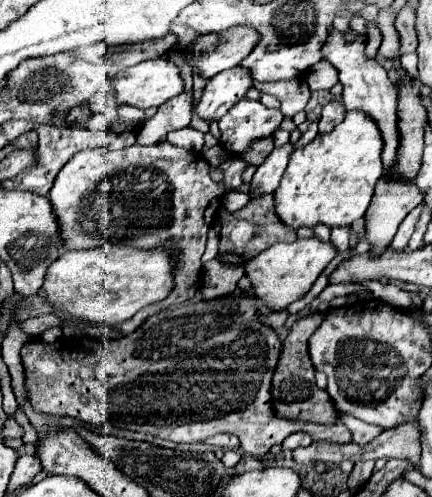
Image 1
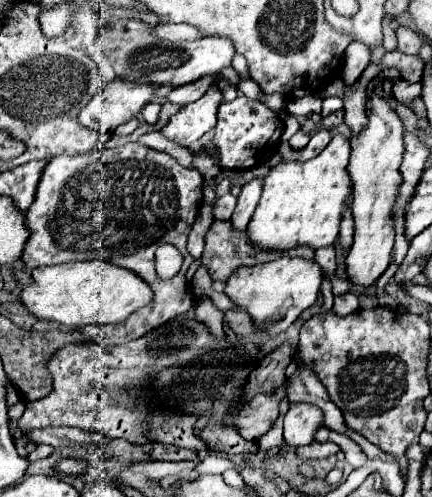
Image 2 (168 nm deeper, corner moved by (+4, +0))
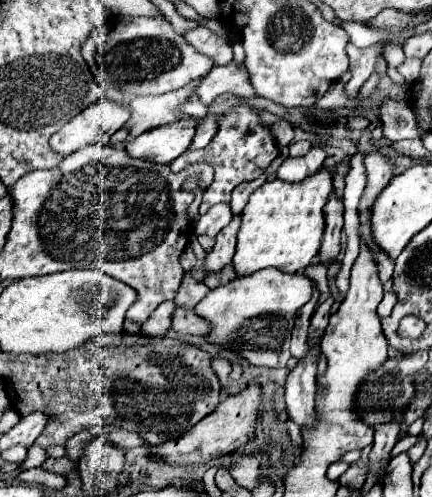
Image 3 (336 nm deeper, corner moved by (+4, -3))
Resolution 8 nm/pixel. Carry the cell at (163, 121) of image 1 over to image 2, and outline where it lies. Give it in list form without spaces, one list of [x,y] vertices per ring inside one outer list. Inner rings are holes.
[[[203,76],[201,80],[195,80],[195,82],[187,84],[187,86],[179,86],[179,88],[169,92],[167,100],[171,104],[175,104],[175,106],[187,106],[187,104],[199,100],[207,92],[207,88],[217,82],[217,78],[219,76]]]

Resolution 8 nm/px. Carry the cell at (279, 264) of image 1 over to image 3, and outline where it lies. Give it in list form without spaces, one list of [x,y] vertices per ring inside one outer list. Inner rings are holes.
[[[267,267],[209,291],[193,311],[209,323],[209,343],[239,353],[255,367],[275,369],[285,367],[291,357],[289,341],[295,313],[311,299],[311,293],[313,281],[307,275],[287,275],[275,267]]]

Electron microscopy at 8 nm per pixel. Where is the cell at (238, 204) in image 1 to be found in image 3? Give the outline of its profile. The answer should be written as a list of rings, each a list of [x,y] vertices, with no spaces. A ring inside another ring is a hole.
[[[215,205],[211,207],[199,221],[197,221],[197,227],[195,227],[195,233],[197,235],[211,235],[215,237],[229,221],[231,221],[231,209],[229,205]]]

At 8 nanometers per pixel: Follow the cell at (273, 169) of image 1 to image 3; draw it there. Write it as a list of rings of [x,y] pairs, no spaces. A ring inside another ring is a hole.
[[[233,217],[231,223],[219,231],[219,235],[215,237],[215,245],[211,247],[211,251],[205,253],[205,261],[201,267],[205,275],[219,273],[225,265],[231,263],[233,253],[235,253],[235,245],[237,245],[239,225],[241,225],[241,217]]]

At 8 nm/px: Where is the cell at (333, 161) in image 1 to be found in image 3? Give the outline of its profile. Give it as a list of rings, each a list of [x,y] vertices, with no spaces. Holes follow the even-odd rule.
[[[325,169],[303,179],[301,183],[285,183],[275,179],[253,191],[241,213],[237,251],[231,261],[237,277],[247,277],[247,273],[251,275],[265,267],[275,267],[283,273],[303,273],[319,253],[325,229],[323,207],[331,191],[333,181]]]

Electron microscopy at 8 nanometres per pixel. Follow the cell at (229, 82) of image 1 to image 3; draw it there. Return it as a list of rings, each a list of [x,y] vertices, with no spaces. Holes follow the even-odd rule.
[[[177,121],[163,127],[155,127],[145,135],[131,139],[125,147],[133,159],[147,159],[151,163],[171,163],[185,153],[195,135],[191,121]]]

